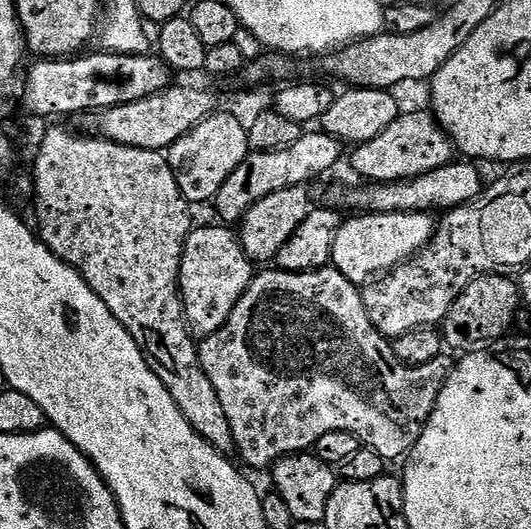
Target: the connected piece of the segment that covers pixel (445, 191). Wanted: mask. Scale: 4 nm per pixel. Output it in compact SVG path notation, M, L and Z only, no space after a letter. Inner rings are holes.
M452 162L446 164L441 170L433 170L429 174L419 176L415 180L402 180L392 184L373 184L368 183L363 188L342 188L335 184L327 192L326 203L336 210L343 208L355 208L360 213L369 212L429 212L434 213L438 210L450 210L468 204L471 200L476 200L483 193L485 179L478 172L476 165L471 162L458 164Z

